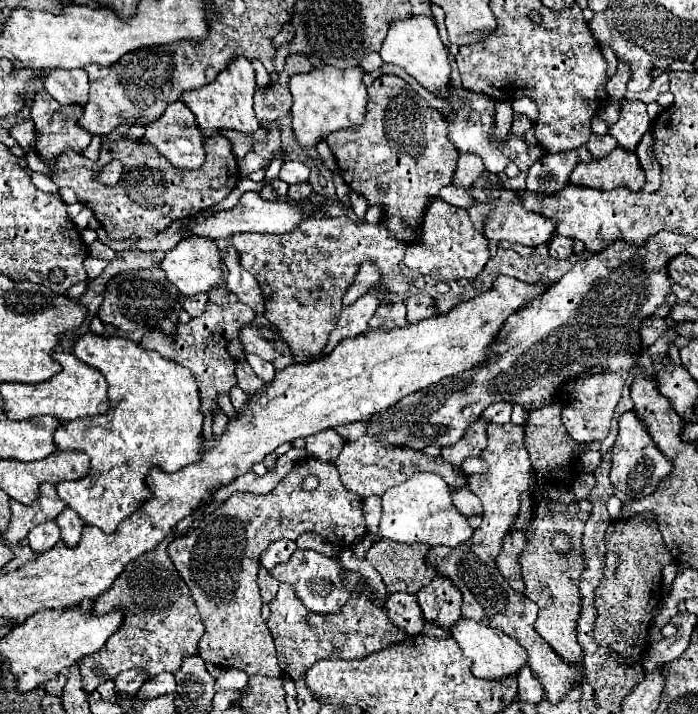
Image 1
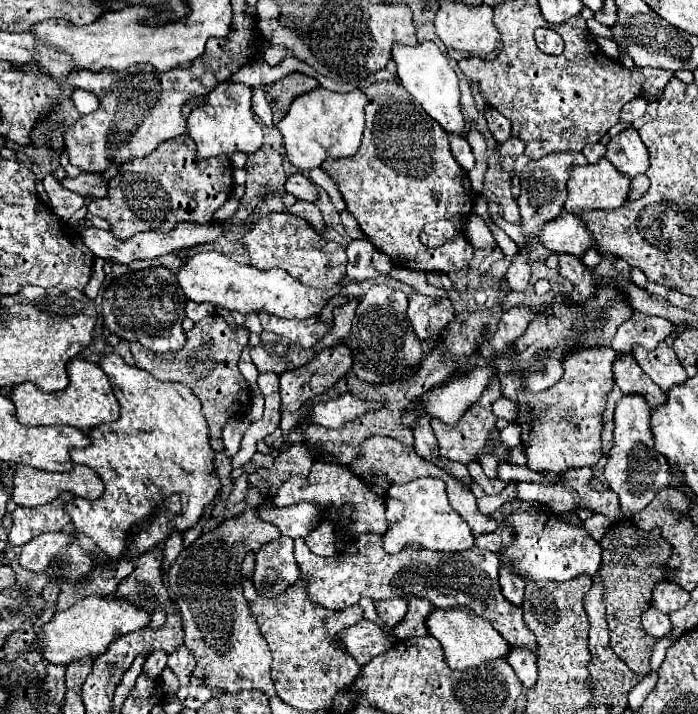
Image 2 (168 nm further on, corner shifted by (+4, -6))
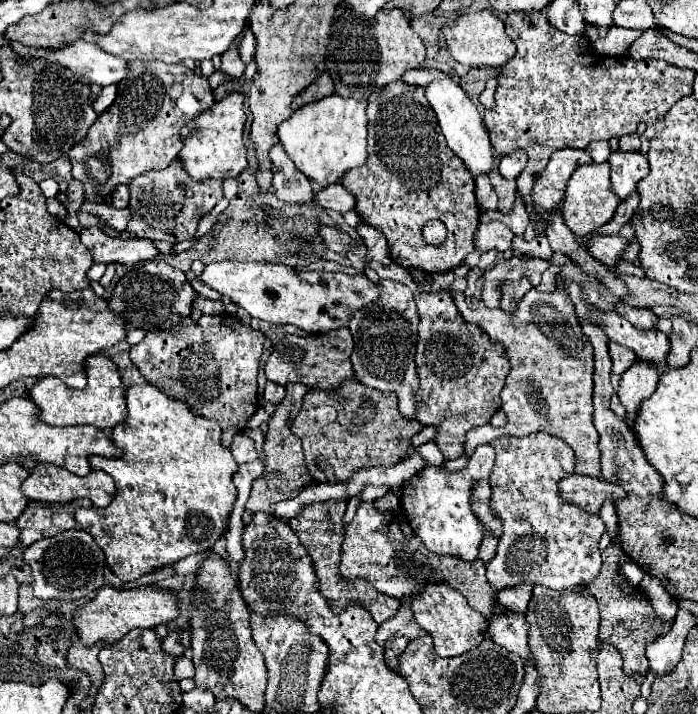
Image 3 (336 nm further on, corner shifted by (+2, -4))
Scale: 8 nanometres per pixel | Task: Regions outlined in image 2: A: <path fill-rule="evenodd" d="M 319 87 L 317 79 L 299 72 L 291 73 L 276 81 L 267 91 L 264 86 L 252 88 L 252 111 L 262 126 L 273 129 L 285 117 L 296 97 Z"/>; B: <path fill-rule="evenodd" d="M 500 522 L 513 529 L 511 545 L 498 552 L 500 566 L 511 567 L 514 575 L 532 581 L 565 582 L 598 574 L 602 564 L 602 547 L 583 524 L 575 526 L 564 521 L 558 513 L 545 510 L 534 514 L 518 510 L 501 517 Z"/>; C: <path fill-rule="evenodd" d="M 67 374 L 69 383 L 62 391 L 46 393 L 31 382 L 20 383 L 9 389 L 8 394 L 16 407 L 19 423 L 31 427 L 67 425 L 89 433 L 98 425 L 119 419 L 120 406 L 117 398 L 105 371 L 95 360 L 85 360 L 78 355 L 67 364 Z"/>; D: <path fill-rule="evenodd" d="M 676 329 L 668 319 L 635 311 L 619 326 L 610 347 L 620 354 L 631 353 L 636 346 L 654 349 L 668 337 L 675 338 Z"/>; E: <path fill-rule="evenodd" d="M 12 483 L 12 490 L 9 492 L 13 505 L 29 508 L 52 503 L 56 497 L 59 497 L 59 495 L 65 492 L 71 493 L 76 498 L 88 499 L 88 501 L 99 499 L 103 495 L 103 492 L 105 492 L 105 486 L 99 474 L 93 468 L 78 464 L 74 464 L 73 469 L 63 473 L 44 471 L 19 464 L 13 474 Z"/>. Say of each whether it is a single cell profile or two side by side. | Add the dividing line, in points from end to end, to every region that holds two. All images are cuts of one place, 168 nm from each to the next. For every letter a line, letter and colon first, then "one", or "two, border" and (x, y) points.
A: two, border (266, 91), (265, 99), (270, 107), (271, 119), (274, 124)
B: one
C: one
D: one
E: one

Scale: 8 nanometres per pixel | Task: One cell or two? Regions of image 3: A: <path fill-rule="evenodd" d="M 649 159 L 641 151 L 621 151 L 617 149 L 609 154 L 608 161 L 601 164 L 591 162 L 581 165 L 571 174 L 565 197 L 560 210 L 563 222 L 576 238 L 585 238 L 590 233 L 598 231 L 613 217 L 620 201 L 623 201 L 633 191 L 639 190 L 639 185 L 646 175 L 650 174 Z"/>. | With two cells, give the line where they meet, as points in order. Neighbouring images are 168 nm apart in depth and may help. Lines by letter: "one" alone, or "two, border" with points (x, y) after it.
A: two, border (608, 161), (612, 190), (620, 200)

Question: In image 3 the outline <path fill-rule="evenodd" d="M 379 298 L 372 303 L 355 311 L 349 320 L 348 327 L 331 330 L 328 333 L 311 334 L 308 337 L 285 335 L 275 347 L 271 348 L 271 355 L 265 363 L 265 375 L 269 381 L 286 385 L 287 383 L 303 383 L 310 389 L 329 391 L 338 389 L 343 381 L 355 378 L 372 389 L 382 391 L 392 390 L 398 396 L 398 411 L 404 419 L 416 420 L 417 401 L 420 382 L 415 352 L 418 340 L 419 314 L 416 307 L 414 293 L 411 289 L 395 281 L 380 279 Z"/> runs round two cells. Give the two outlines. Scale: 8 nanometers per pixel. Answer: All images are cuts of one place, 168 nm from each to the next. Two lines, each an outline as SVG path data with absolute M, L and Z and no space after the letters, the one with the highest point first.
M380 279L379 298L372 303L355 311L349 320L348 329L352 333L354 349L351 352L350 361L356 381L360 381L372 389L382 391L392 390L398 396L398 411L404 419L416 420L417 401L416 393L419 392L420 382L417 362L415 362L415 352L418 340L419 314L416 307L414 293L411 289L395 281Z
M348 327L331 330L328 333L311 334L308 337L285 335L275 347L265 363L265 375L269 381L286 385L287 383L303 383L310 389L329 391L338 389L343 381L354 378L351 352L354 349L352 333Z

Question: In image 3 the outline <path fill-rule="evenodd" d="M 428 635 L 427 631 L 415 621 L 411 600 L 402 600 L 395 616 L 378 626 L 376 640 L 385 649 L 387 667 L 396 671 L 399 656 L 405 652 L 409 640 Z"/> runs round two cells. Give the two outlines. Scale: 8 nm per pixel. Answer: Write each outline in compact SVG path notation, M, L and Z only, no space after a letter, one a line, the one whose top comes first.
M402 600L395 616L378 626L376 640L384 646L385 641L392 639L392 637L402 636L407 640L412 640L425 635L428 635L427 631L415 621L411 600Z
M402 636L392 637L392 639L385 641L384 657L387 667L391 668L391 670L396 671L398 668L399 656L405 652L408 644L409 640Z

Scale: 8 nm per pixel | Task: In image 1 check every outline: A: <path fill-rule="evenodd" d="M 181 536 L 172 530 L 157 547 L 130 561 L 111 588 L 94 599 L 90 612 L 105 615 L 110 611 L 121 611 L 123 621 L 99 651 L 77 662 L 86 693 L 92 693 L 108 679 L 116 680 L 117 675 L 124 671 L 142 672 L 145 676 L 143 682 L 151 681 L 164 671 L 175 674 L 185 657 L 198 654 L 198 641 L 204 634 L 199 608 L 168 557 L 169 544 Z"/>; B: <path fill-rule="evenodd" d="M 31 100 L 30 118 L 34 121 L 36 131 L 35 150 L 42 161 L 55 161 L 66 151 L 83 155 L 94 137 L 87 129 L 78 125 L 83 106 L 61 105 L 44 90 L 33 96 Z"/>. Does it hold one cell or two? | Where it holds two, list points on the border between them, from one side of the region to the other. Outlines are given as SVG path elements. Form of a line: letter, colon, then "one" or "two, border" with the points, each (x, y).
A: one
B: one

